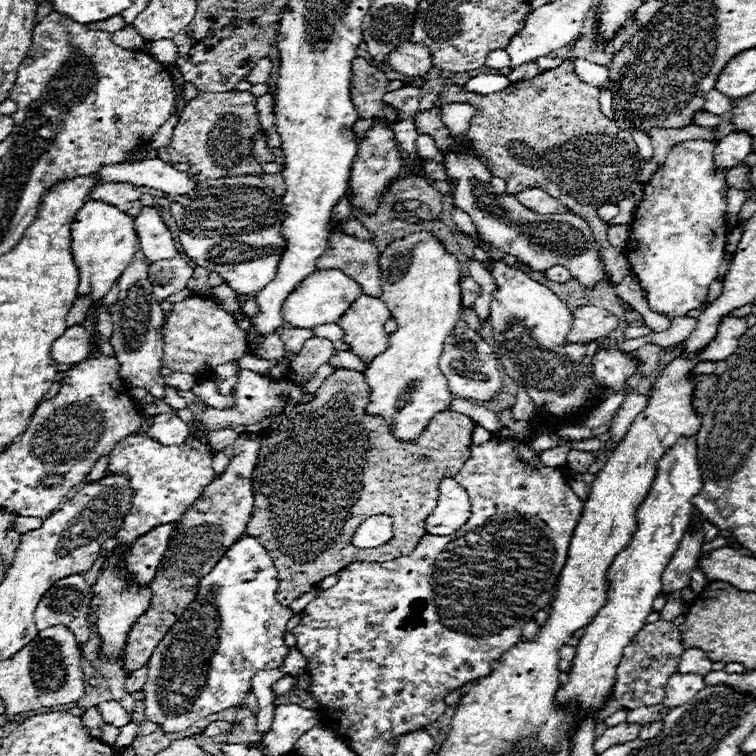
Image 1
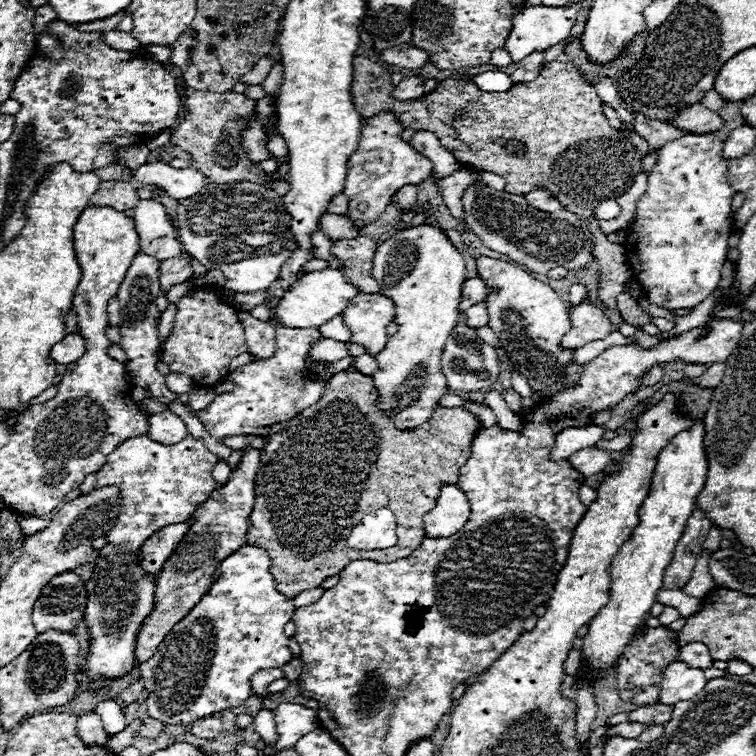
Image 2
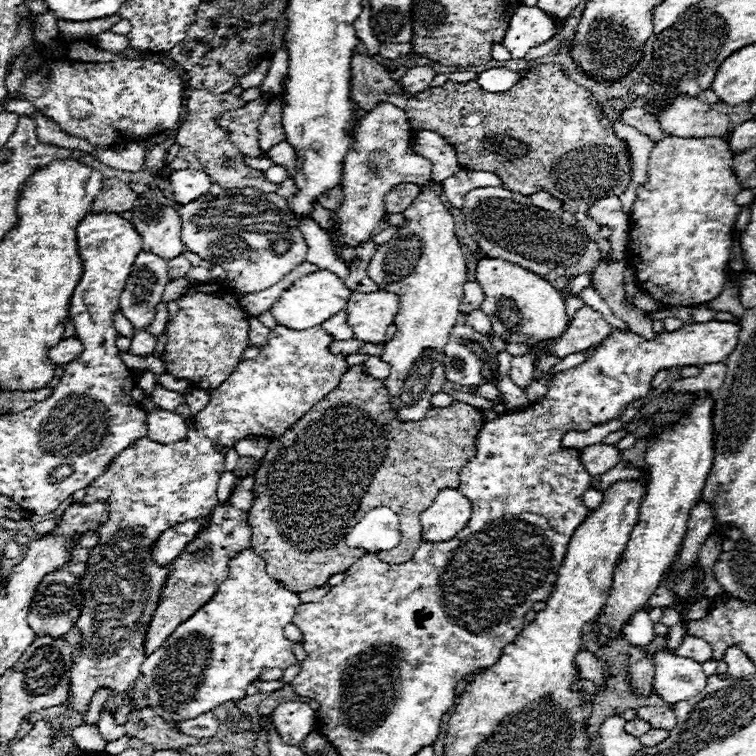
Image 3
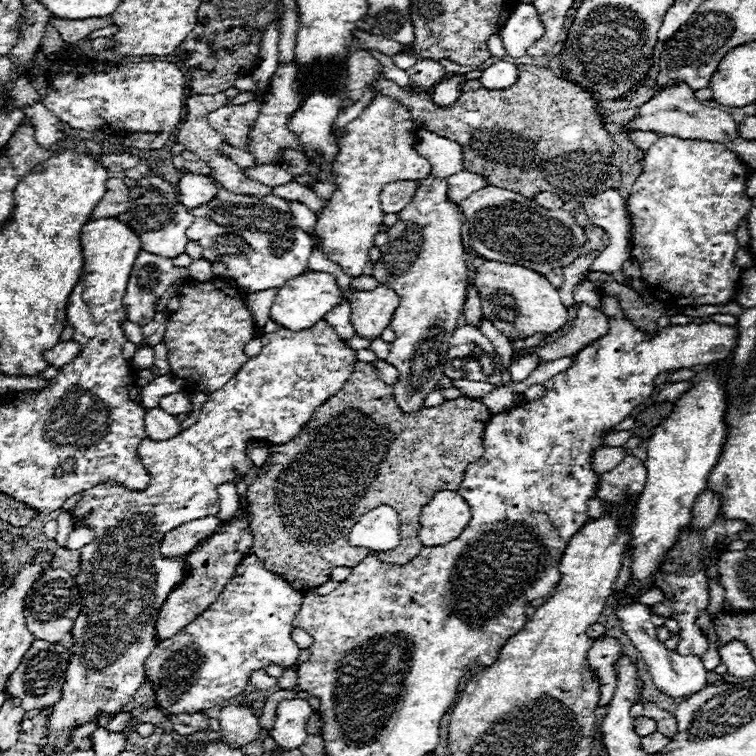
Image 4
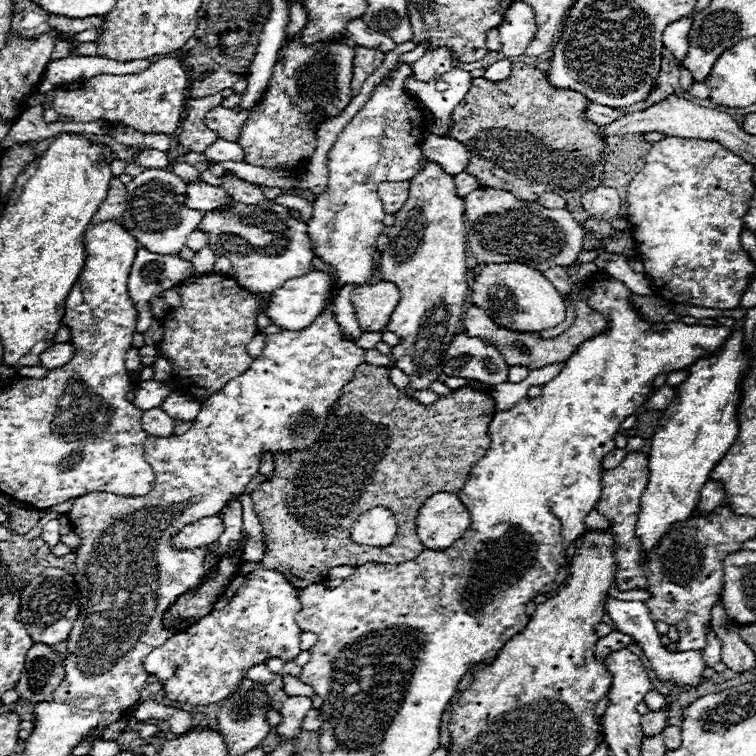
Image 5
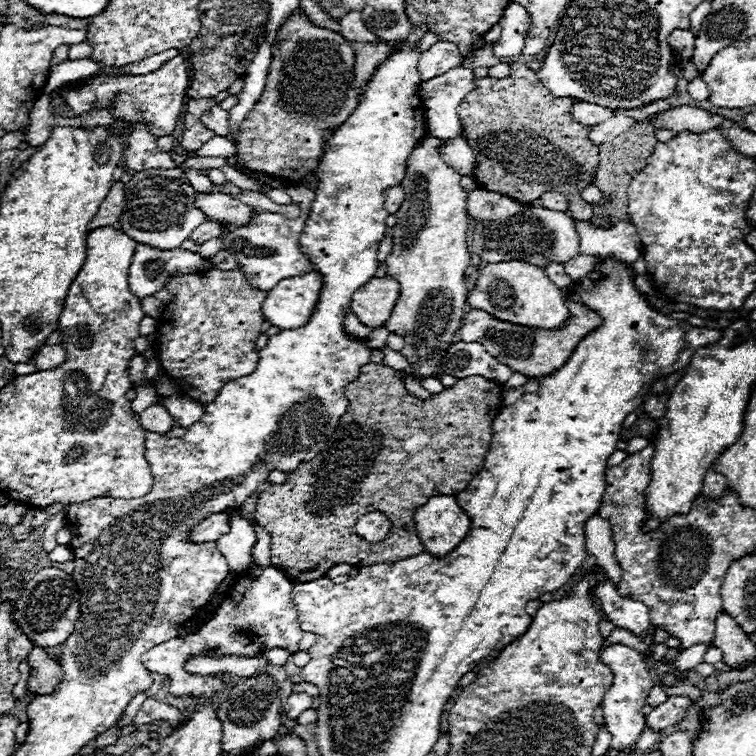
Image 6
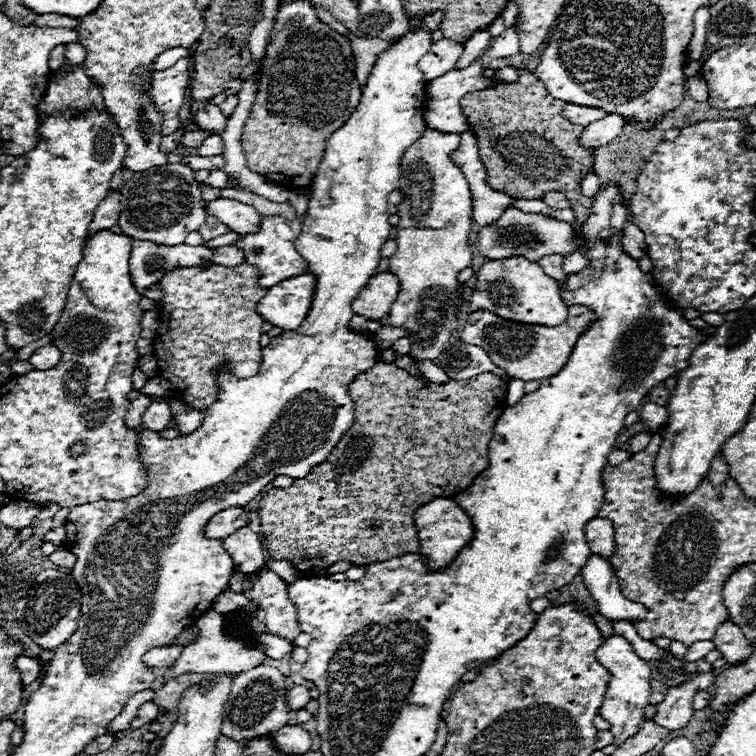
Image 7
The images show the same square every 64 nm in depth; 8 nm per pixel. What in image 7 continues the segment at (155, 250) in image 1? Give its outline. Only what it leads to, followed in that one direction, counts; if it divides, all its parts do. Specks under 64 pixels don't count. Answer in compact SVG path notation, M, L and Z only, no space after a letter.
M164 164L144 172L134 172L134 176L124 184L120 200L122 212L118 226L122 232L130 238L152 240L160 246L182 244L186 234L198 230L206 220L200 186L194 180L194 170L186 168L184 164Z

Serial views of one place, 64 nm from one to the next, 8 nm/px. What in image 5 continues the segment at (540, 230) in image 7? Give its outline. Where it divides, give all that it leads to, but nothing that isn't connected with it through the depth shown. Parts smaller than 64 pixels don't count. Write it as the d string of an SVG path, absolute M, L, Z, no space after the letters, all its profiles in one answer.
M494 188L470 192L464 204L470 224L468 248L478 262L522 262L546 272L552 266L570 266L582 252L584 232L568 210L548 210Z

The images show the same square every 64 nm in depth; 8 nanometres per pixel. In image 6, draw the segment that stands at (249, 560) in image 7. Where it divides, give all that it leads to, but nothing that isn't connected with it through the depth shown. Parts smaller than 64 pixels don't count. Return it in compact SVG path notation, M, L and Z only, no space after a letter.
M236 508L232 512L236 512L236 520L232 520L232 528L216 544L218 544L218 550L224 554L224 558L228 560L230 570L244 572L250 566L254 566L252 548L258 538L252 526L240 516L240 510Z

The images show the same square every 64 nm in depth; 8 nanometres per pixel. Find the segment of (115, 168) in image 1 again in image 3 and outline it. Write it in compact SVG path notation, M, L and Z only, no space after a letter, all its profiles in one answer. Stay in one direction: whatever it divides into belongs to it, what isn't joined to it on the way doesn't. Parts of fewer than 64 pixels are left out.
M172 170L166 174L172 180L172 192L178 204L188 204L188 202L198 200L212 186L210 176L198 170Z

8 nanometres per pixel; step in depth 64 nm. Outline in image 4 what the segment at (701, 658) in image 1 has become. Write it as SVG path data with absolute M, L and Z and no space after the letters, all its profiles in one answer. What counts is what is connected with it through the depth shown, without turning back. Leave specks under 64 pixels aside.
M718 514L716 520L704 530L694 530L690 526L680 530L676 544L666 552L666 560L660 564L660 570L654 576L654 586L666 594L662 602L650 606L650 612L662 618L674 618L678 622L680 642L676 652L696 652L698 656L702 656L708 650L708 640L704 638L702 630L696 624L700 612L704 612L710 602L710 588L708 588L710 580L706 574L706 568L716 554L726 552L728 544L740 538L740 532L748 532L748 530L750 530L748 522L726 520L722 514Z

